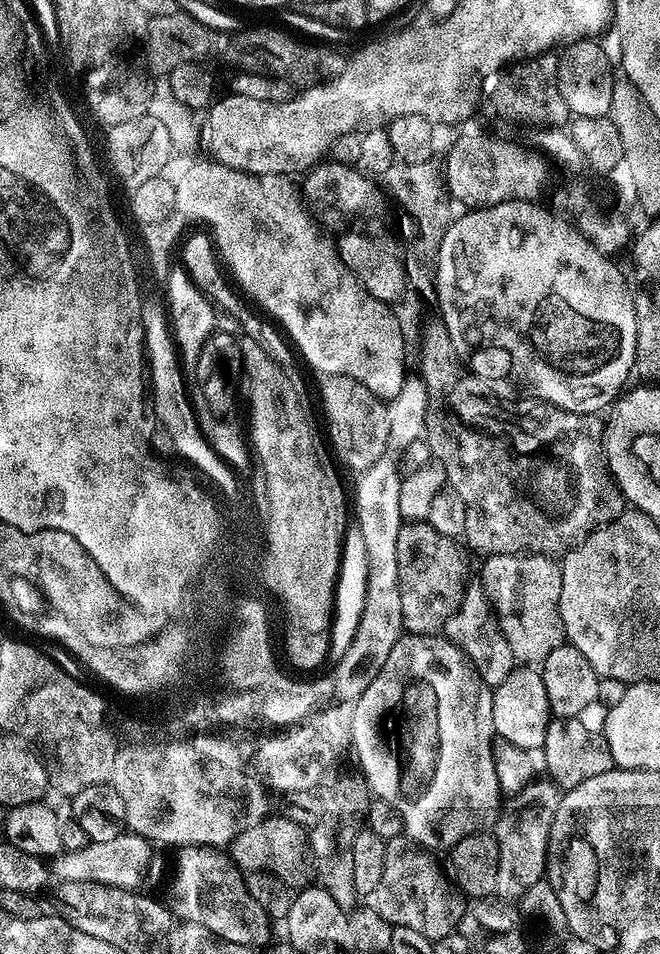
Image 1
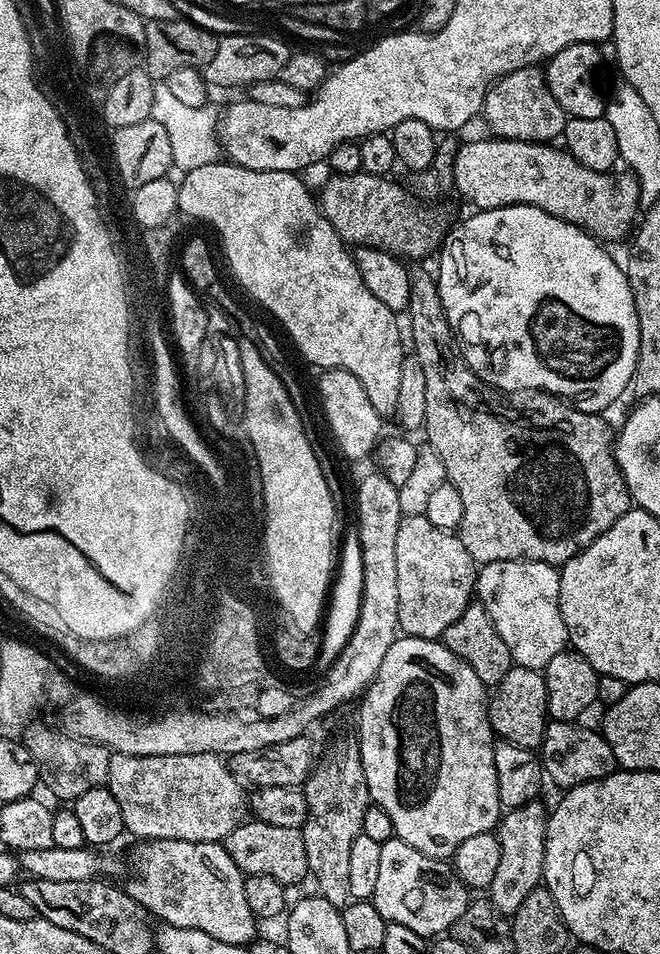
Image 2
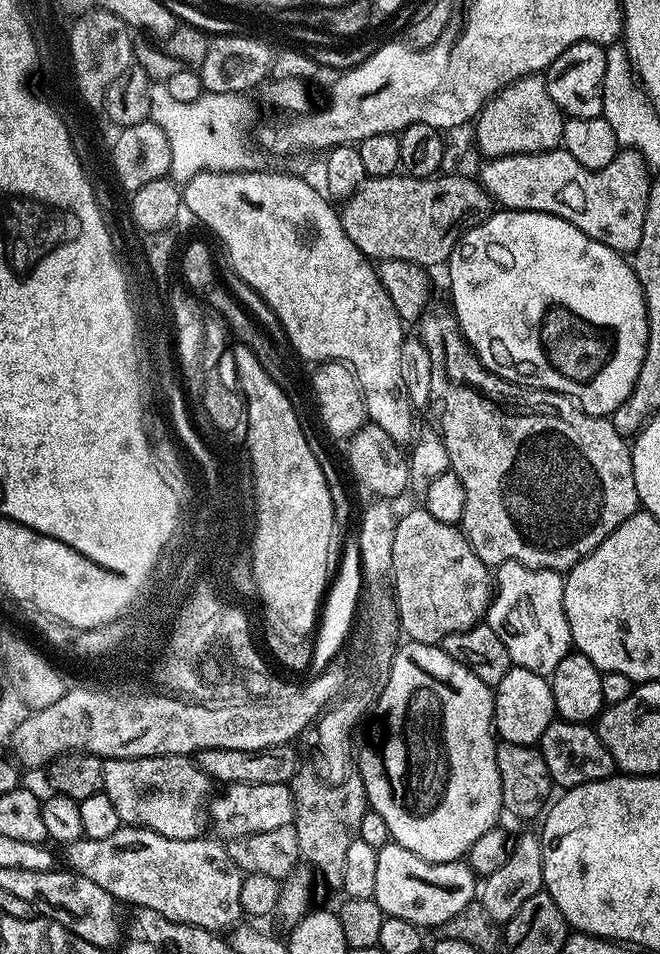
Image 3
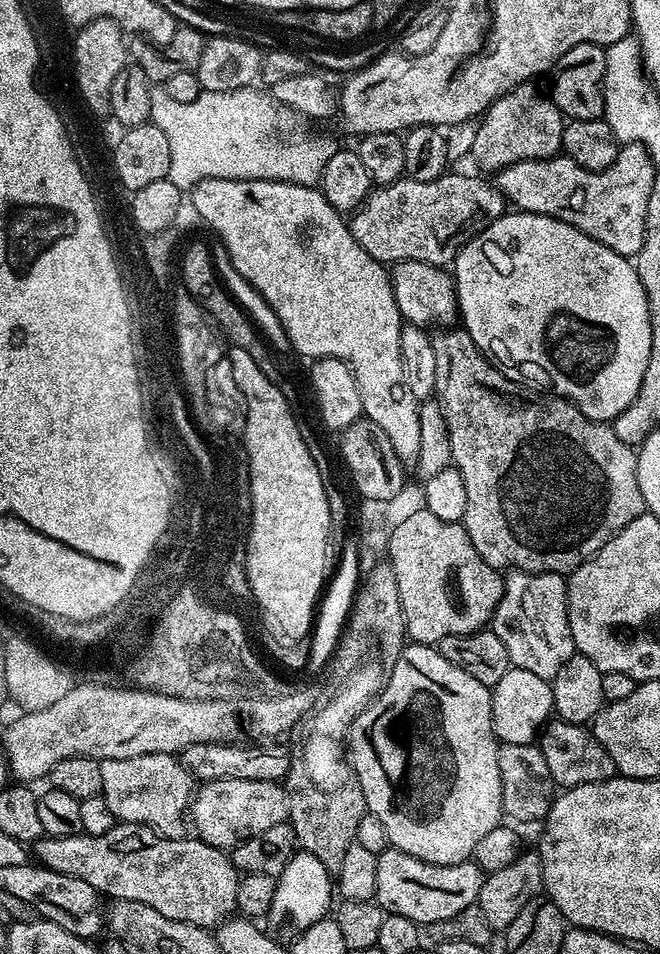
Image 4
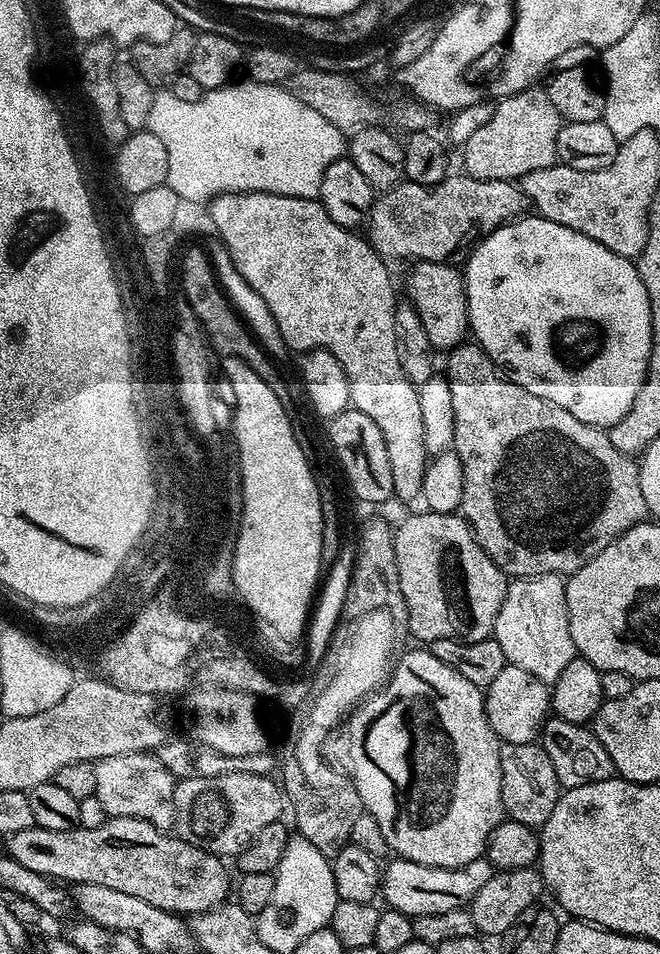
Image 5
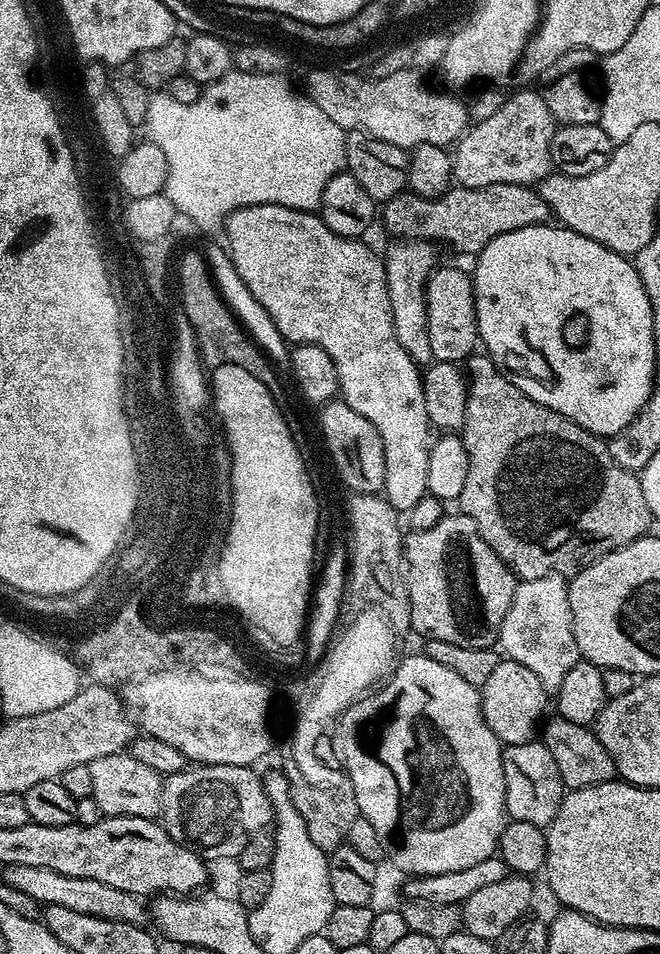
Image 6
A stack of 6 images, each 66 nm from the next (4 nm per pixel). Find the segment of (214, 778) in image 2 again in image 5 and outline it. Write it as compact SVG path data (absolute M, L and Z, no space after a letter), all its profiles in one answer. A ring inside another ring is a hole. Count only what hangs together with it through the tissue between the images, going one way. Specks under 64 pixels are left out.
M114 754L110 758L95 761L95 766L94 774L98 777L95 796L98 802L102 802L108 817L138 818L161 830L171 829L176 824L174 790L178 780L170 770L166 770L156 754Z

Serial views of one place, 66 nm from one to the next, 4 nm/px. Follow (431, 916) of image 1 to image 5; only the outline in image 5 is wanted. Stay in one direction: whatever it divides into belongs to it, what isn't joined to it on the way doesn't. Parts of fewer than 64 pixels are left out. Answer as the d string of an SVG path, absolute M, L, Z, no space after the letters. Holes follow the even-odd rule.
M392 858L387 861L382 872L382 900L385 900L388 908L413 918L426 914L446 914L446 910L468 908L478 890L490 882L493 874L494 869L487 858L471 860L460 868L435 868Z

